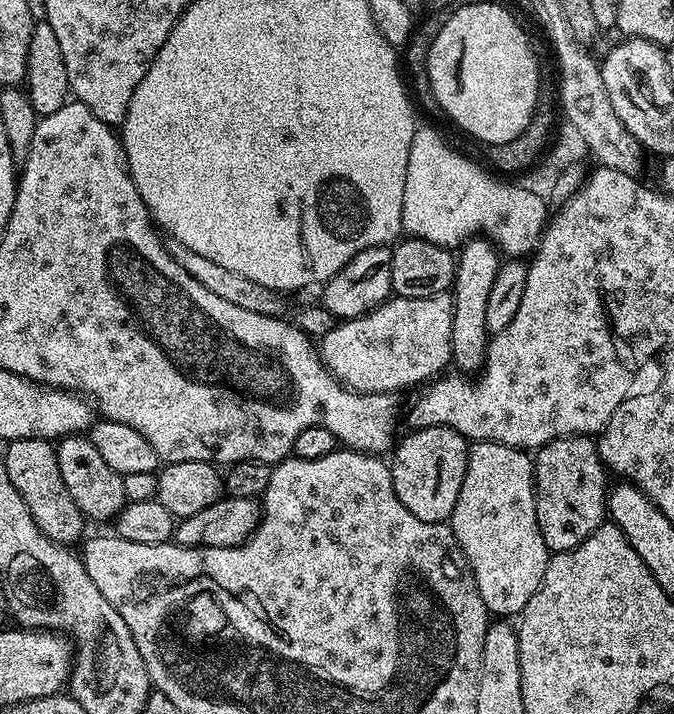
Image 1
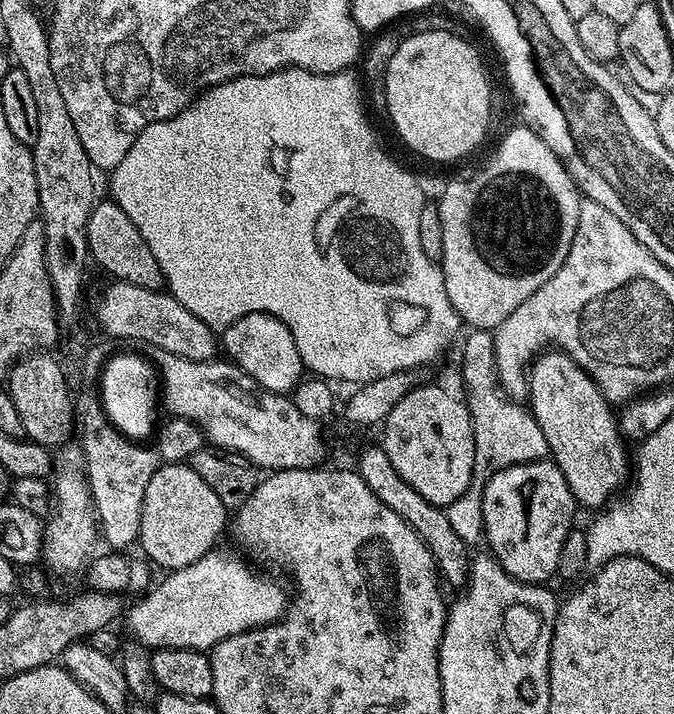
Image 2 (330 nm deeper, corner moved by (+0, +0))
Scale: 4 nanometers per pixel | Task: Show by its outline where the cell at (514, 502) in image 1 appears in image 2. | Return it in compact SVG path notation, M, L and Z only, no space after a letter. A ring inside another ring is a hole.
M551 459L510 465L493 474L482 494L482 518L487 551L516 580L543 585L556 576L562 542L573 531L572 515L578 505L570 486Z

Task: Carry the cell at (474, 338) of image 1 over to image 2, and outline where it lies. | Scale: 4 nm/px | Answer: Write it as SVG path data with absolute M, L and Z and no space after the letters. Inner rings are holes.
M527 126L519 127L510 129L501 138L500 145L496 148L496 157L481 172L476 172L473 176L466 177L465 180L450 181L445 186L440 200L438 199L442 218L442 258L438 263L444 270L446 294L461 321L473 329L495 330L499 324L506 322L506 318L510 318L510 314L514 314L514 310L518 310L518 306L522 306L522 302L526 302L526 298L530 298L530 294L534 294L534 290L538 290L538 286L542 286L542 282L554 278L558 266L562 266L562 262L566 262L566 254L570 254L570 242L574 242L574 230L578 230L578 210L582 193L577 188L575 180L566 170L564 163L556 157L554 150L550 150L550 146L546 146L546 142L538 133L533 132Z

